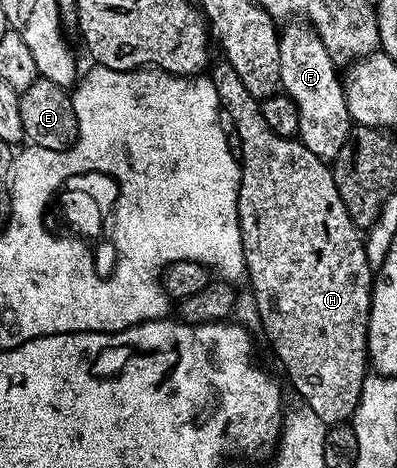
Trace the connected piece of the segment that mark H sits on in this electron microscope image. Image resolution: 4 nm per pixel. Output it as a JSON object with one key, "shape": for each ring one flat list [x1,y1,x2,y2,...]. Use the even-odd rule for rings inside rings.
{"shape":[[223,90,223,91,220,91,220,94,219,94,219,102,220,102,220,105,222,105,222,107,223,107,223,108,224,108,224,109,225,109,225,116,226,116,226,119,227,119,227,120,228,120,228,121,229,121,229,124,230,124,230,127,231,127,231,128,232,128,232,129,233,129,233,132,234,132,234,128,233,128,233,127,235,127,235,132,236,132,236,134,237,134,237,135,239,135,239,144,238,144,238,140,237,140,237,159,238,159,238,161,239,161,239,163,240,163,240,165,241,165,241,167,240,167,240,169,239,169,239,197,238,197,238,198,237,198,237,214,238,214,238,215,239,215,239,225,240,225,240,226,241,226,241,242,242,242,242,243,243,243,243,257,244,257,244,258,245,258,245,262,246,262,246,263,247,263,247,271,246,271,246,273,245,273,245,276,246,276,246,279,247,279,247,280,248,280,248,281,249,281,249,280,250,280,250,279,251,279,251,292,252,292,252,294,253,294,253,295,255,295,255,308,256,308,256,310,257,310,257,311,259,311,259,320,260,320,260,322,261,322,261,323,263,323,263,332,264,332,264,334,265,334,265,335,267,335,267,340,268,340,268,342,269,342,269,343,271,343,271,348,272,348,272,350,273,350,273,351,275,351,275,356,276,356,276,358,277,358,277,359,279,359,279,360,280,360,280,362,281,362,281,363,283,363,283,368,284,368,284,370,285,370,285,371,287,371,287,376,288,376,288,378,289,378,289,379,291,379,291,384,292,384,292,386,293,386,293,387,295,387,295,389,293,389,293,392,294,392,294,395,296,395,296,396,300,396,300,398,302,398,302,399,303,399,303,400,304,400,304,401,305,401,305,402,306,402,306,403,308,403,308,404,309,404,309,406,311,406,311,407,312,407,312,408,313,408,313,414,317,414,317,418,321,418,321,422,322,422,322,423,323,423,323,424,326,424,326,425,328,425,328,426,334,426,334,425,337,425,337,424,347,424,347,423,348,423,348,421,350,421,350,419,351,419,351,417,352,417,352,416,353,416,353,414,354,414,354,410,355,410,355,409,356,409,356,408,357,408,357,404,358,404,358,399,359,399,359,398,361,398,361,388,362,388,362,382,363,382,363,380,364,380,364,379,366,379,366,377,367,377,367,376,368,376,368,375,369,375,369,357,368,357,368,354,367,354,367,320,368,320,368,318,370,318,370,317,371,317,371,289,372,289,372,287,373,287,373,269,372,269,372,268,371,268,371,266,370,266,370,264,369,264,369,258,367,258,367,257,366,257,366,246,365,246,365,244,364,244,364,237,363,237,363,236,362,236,362,235,361,235,361,229,360,229,360,228,359,228,359,227,357,227,357,225,355,225,355,223,354,223,354,222,353,222,353,218,352,218,352,217,351,217,351,215,350,215,350,214,349,214,349,210,345,210,345,202,341,202,341,194,340,194,340,193,339,193,339,191,338,191,338,190,337,190,337,182,336,182,336,181,335,181,335,173,334,173,334,171,333,171,333,168,332,168,332,165,331,165,331,164,330,164,330,163,328,163,328,161,325,161,325,160,322,160,322,158,320,158,320,156,318,156,318,155,317,155,317,154,313,154,313,150,309,150,309,149,308,149,308,148,307,148,307,147,306,147,306,146,305,146,305,145,304,145,304,144,303,144,303,141,302,141,302,140,300,140,300,139,298,139,298,138,292,138,292,137,289,137,289,136,278,136,278,134,276,134,276,133,275,133,275,132,274,132,274,131,273,131,273,130,272,130,272,129,271,129,271,128,269,128,269,127,267,127,267,123,266,123,266,122,265,122,265,118,264,118,264,117,263,117,263,110,262,110,262,107,261,107,261,104,260,104,260,101,259,101,259,100,258,100,258,99,257,99,257,97,256,97,256,96,255,96,255,95,254,95,254,94,253,94,253,93,252,93,252,92,245,92,245,91,242,91,242,90,236,90,236,92,227,92,227,90]]}

